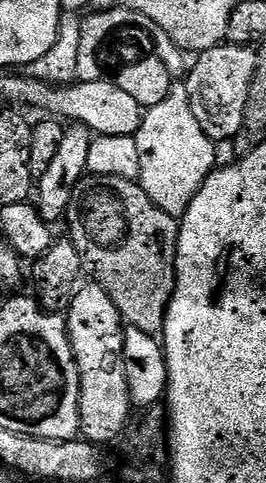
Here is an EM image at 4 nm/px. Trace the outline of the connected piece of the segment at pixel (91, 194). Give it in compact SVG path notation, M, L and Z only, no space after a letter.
M88 174L70 196L67 222L67 237L78 248L83 273L114 300L128 326L159 335L176 287L179 221L155 206L139 181Z

